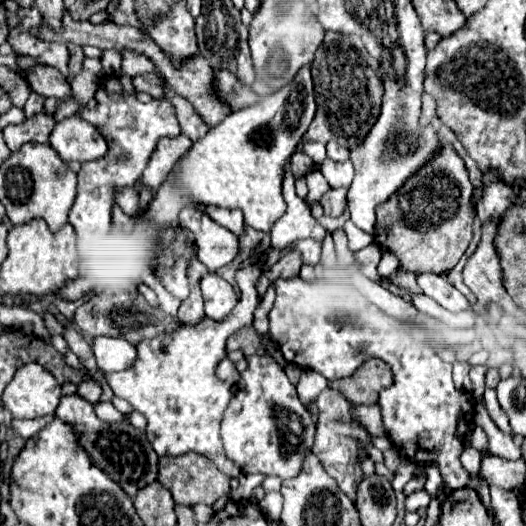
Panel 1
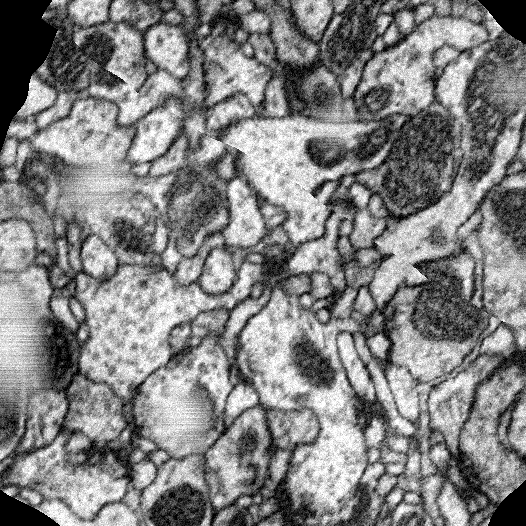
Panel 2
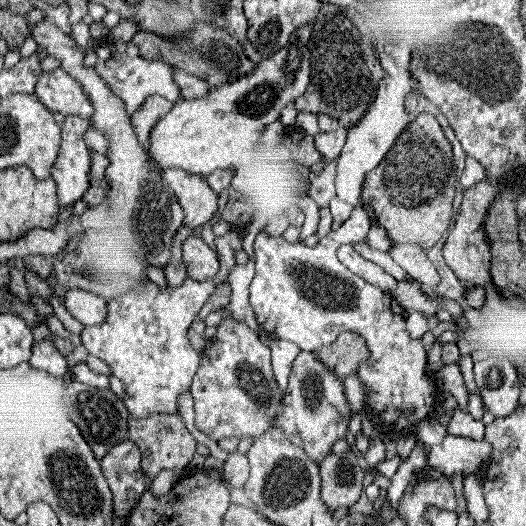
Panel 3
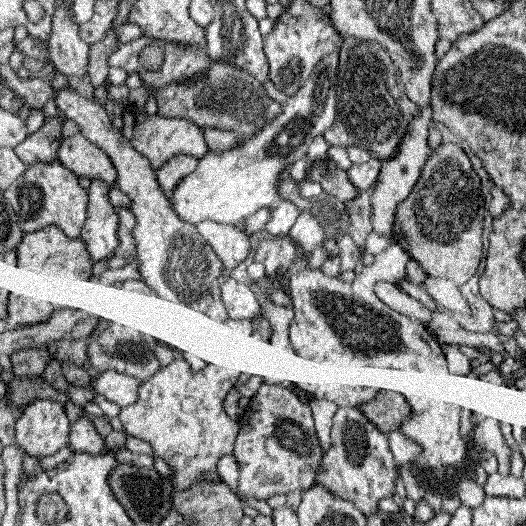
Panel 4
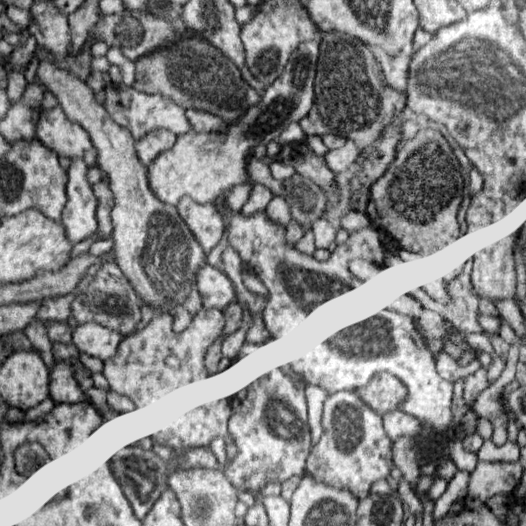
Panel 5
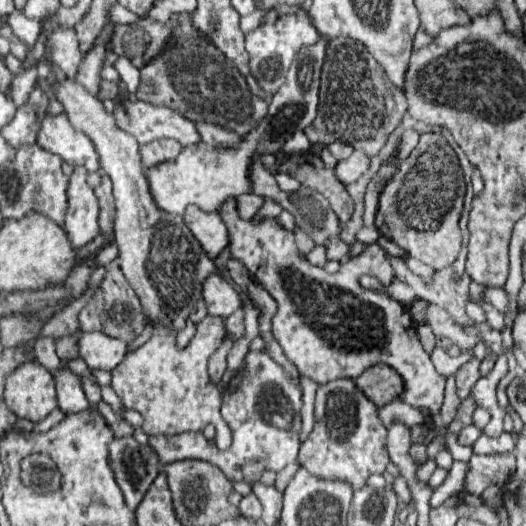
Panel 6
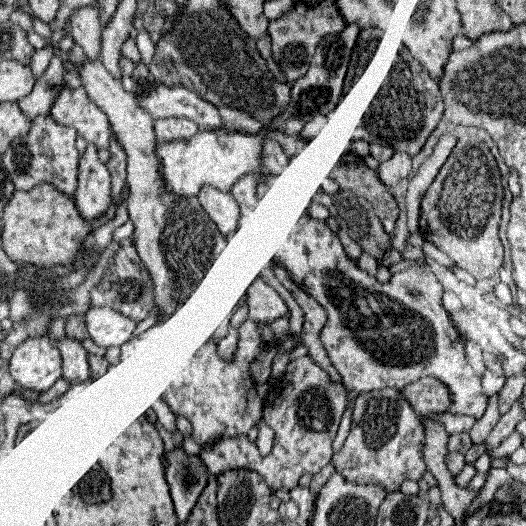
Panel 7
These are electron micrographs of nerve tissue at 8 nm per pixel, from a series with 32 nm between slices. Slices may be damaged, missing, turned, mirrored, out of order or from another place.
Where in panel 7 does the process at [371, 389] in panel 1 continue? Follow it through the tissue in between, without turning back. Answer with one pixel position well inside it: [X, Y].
[430, 398]

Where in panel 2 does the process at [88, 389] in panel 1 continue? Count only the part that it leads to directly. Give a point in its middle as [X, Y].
[58, 279]

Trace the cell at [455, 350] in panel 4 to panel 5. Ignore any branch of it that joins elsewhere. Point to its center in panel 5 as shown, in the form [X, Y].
[447, 369]

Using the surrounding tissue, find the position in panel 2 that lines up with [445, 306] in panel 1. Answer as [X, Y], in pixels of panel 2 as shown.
[399, 408]

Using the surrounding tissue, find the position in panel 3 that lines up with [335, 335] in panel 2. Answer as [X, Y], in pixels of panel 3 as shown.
[331, 252]

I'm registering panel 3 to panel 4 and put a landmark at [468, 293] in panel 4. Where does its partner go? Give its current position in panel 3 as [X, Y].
[432, 257]

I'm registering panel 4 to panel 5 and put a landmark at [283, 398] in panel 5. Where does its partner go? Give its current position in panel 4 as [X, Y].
[290, 414]

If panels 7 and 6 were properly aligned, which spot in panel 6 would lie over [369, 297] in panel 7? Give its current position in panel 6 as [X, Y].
[319, 286]

